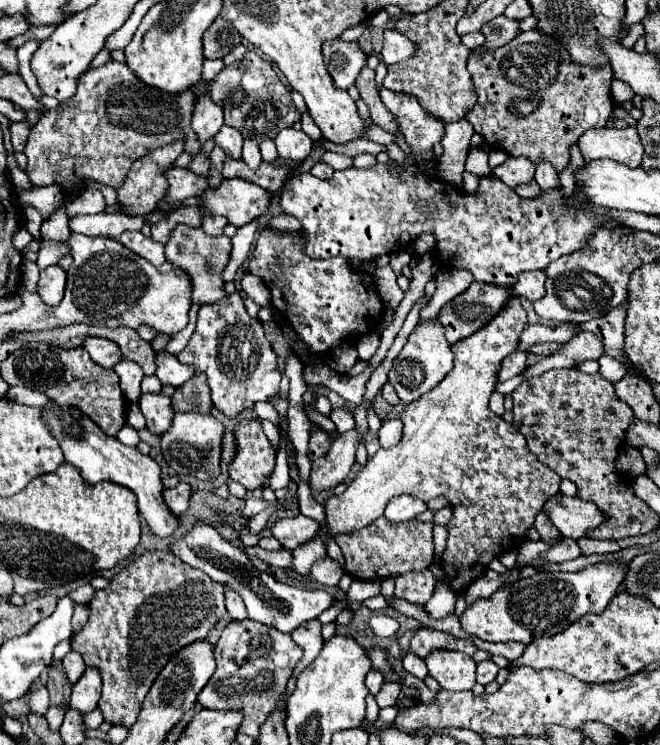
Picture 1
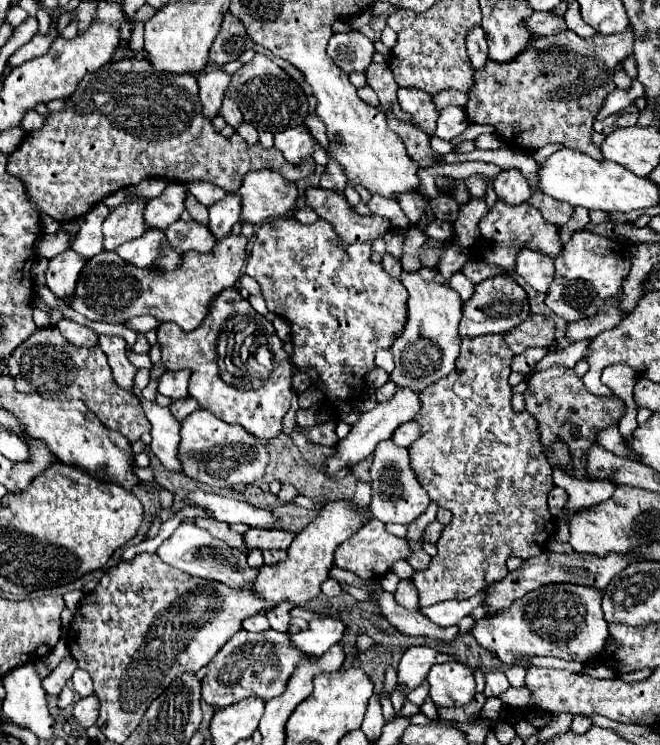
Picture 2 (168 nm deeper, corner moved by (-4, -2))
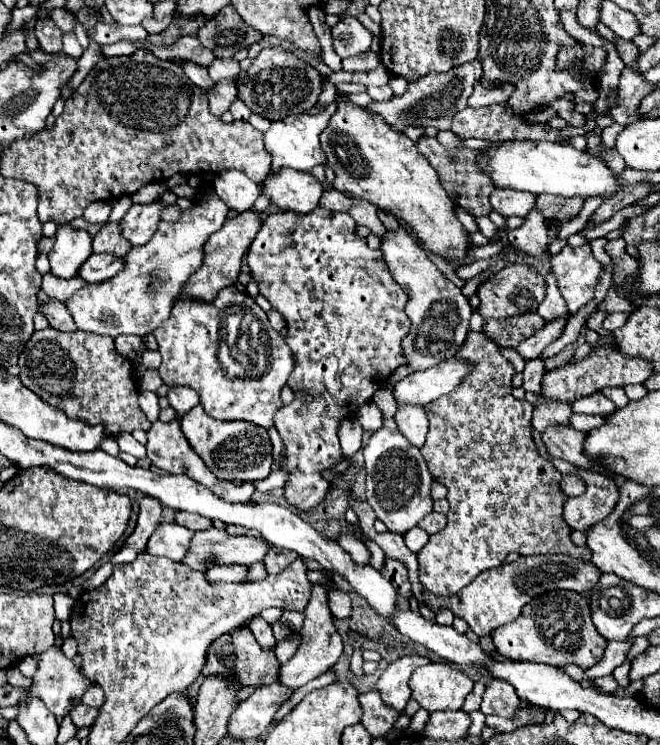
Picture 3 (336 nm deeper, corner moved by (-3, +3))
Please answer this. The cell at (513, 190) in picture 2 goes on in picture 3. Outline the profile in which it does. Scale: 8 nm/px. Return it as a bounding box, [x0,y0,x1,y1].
[491,190,535,218]

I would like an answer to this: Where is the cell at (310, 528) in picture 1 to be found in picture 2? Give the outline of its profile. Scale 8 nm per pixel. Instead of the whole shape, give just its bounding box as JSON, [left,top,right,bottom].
[244,529,296,553]

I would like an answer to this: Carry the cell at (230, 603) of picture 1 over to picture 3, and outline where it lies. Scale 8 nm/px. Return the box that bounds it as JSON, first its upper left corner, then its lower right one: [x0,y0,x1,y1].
[249,616,275,648]

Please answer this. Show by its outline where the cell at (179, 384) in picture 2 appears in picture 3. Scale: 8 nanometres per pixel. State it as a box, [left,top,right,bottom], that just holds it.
[167,386,199,416]

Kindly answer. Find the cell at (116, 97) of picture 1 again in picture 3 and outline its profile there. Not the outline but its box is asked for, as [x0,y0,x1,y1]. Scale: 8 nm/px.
[1,50,271,224]

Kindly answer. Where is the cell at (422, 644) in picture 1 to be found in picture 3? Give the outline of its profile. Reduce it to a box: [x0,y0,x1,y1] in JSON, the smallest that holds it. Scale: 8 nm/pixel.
[377,654,431,712]

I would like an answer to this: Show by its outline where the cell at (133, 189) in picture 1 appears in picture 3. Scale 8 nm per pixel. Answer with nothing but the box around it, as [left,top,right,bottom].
[93,222,131,256]

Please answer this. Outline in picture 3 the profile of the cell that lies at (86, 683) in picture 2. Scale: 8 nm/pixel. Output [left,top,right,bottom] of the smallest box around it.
[81,684,103,708]

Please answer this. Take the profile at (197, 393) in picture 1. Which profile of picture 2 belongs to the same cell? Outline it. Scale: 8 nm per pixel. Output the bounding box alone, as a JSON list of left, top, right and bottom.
[170,397,200,423]

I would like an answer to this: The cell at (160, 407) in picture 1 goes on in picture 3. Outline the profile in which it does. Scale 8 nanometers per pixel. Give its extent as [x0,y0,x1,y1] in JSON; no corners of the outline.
[147,420,254,502]

